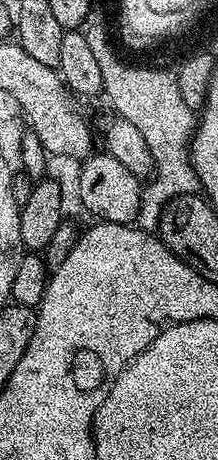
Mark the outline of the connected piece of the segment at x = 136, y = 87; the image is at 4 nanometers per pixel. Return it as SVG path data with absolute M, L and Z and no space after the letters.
M92 24L85 29L85 33L88 46L100 65L102 92L110 99L111 106L116 110L114 112L132 122L144 134L152 152L154 171L145 181L136 224L142 231L153 233L169 200L175 200L178 196L193 196L199 191L198 175L194 163L190 161L190 141L194 139L196 114L185 104L180 94L178 77L173 71L165 72L162 68L133 68L132 65L125 64L114 53L105 26Z

